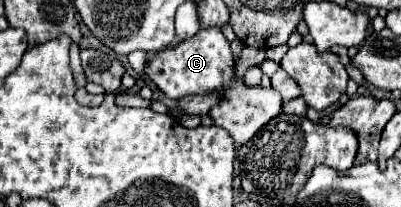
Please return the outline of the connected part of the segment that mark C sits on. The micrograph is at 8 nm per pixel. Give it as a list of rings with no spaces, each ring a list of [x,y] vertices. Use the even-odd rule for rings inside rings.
[[[207,28],[195,38],[187,38],[187,42],[179,42],[159,54],[153,54],[145,64],[145,76],[167,96],[167,98],[183,98],[191,94],[207,94],[223,90],[217,106],[209,110],[211,120],[217,126],[227,130],[237,144],[247,144],[269,120],[281,114],[281,94],[273,88],[253,86],[249,88],[243,78],[235,74],[235,54],[231,52],[229,40],[223,36],[221,28]]]

